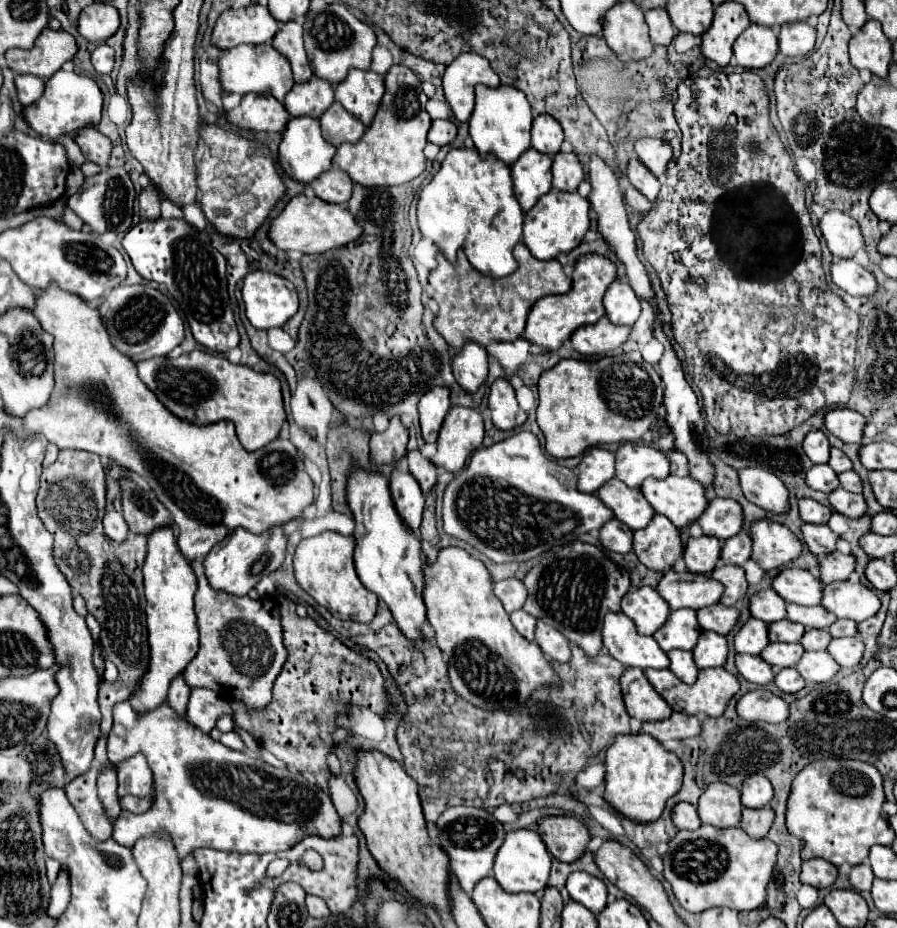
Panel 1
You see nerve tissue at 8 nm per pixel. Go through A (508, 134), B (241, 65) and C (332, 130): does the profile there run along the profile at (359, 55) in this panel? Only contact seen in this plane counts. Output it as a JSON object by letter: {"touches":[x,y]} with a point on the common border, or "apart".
{"A":"apart","B":"apart","C":"apart"}

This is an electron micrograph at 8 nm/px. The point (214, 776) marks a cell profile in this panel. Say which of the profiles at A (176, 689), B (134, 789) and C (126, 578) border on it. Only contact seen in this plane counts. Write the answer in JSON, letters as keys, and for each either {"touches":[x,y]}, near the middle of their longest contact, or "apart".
{"A":{"touches":[174,709]},"B":{"touches":[148,767]},"C":{"touches":[112,714]}}

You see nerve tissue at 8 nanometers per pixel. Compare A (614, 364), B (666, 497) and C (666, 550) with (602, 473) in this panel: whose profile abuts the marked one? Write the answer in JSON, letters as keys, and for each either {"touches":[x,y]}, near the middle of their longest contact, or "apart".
{"A":{"touches":[588,450]},"B":"apart","C":"apart"}

